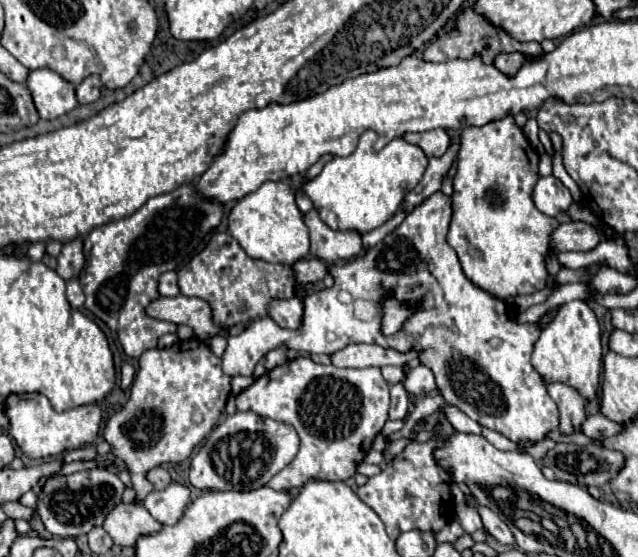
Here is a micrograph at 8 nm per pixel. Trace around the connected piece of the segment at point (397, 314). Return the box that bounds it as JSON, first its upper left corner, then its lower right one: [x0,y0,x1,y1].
[382,299,410,335]

